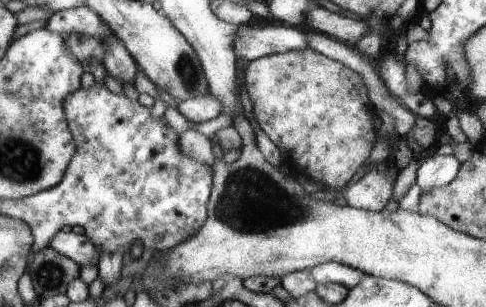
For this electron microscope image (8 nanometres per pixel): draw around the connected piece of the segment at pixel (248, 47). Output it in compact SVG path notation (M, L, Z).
M238 23L232 45L235 57L249 62L268 54L303 48L307 41L301 27L280 23L257 27Z

